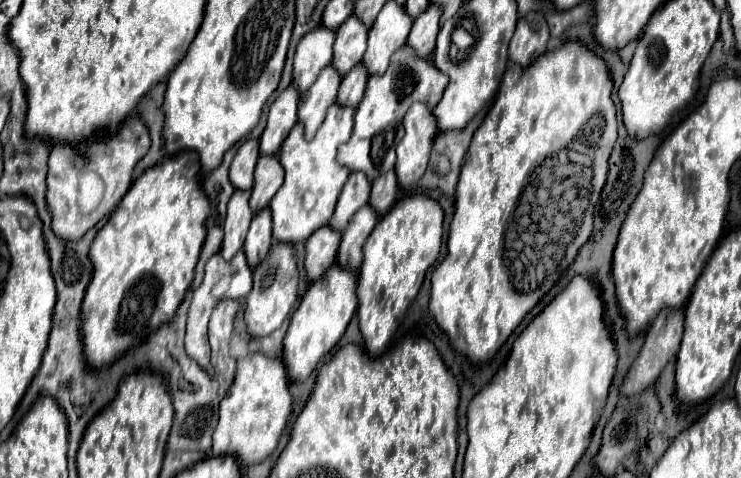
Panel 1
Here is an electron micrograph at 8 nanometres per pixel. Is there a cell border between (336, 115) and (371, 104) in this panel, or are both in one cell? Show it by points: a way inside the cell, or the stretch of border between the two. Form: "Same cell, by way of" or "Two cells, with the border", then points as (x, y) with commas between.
Two cells, with the border (350, 172), (347, 166), (337, 162), (336, 155), (340, 145), (348, 142), (351, 137), (355, 109)

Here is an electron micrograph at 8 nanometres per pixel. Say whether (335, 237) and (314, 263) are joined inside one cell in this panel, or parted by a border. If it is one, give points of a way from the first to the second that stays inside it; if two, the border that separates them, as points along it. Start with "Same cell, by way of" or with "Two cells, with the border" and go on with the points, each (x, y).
Same cell, by way of (326, 250)

